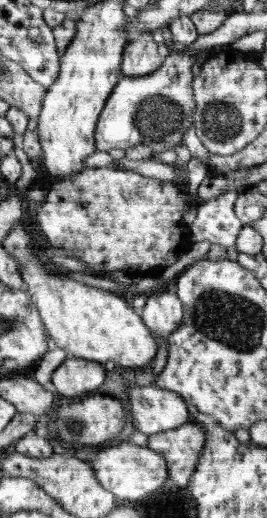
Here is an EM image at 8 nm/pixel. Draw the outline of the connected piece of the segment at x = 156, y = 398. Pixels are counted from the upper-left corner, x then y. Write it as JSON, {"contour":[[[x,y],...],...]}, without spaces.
{"contour":[[[153,385],[129,390],[129,414],[133,428],[145,434],[157,434],[192,421],[187,404],[177,394]]]}

